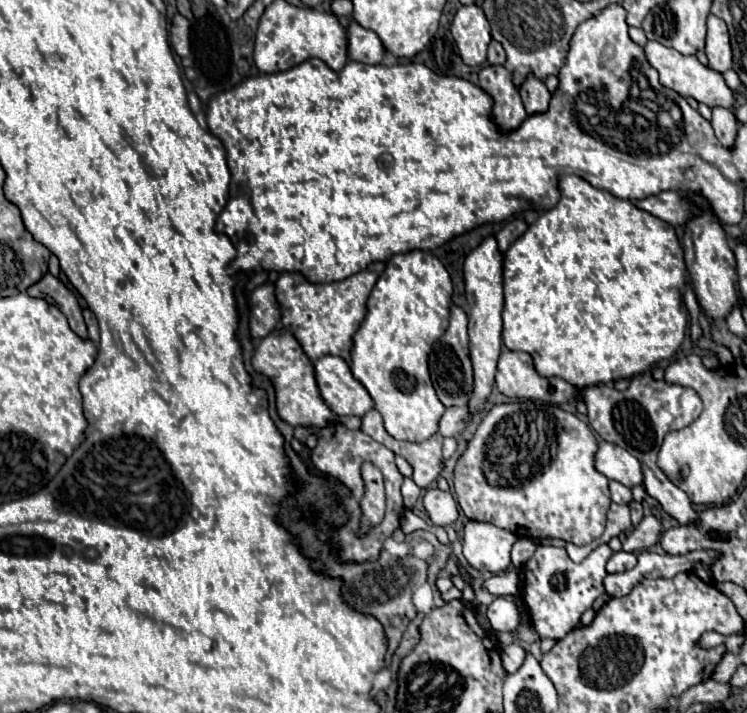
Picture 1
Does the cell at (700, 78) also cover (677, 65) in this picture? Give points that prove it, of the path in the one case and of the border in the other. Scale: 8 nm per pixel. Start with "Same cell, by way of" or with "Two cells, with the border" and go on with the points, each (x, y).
Same cell, by way of (690, 67)

